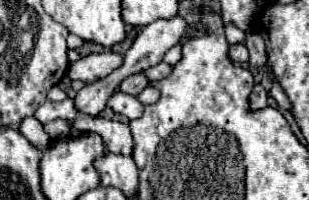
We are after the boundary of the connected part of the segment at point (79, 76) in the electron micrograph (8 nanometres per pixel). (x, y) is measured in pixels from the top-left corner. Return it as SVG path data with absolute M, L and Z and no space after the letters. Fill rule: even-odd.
M101 52L101 54L89 54L85 58L79 58L77 62L69 64L67 76L71 80L81 80L85 84L91 84L95 80L105 78L111 74L117 66L121 66L123 56L115 52Z

